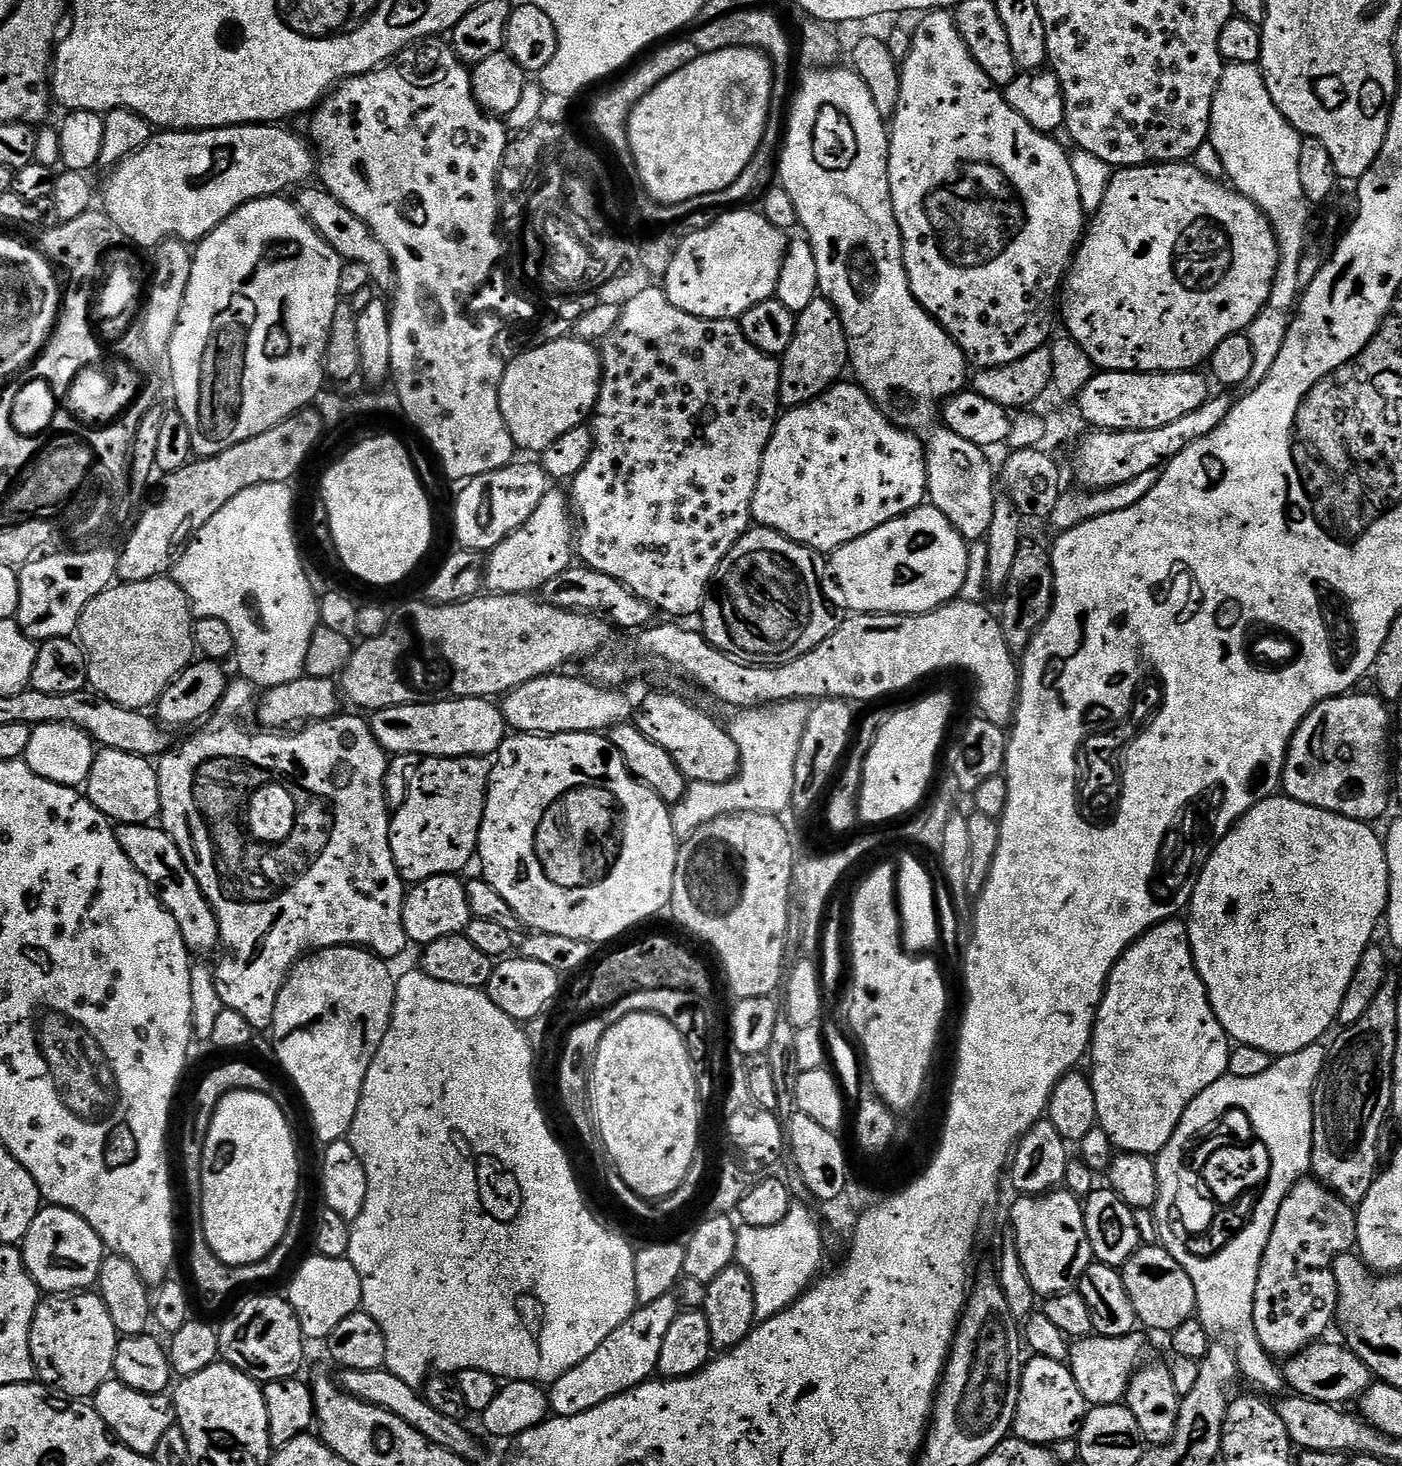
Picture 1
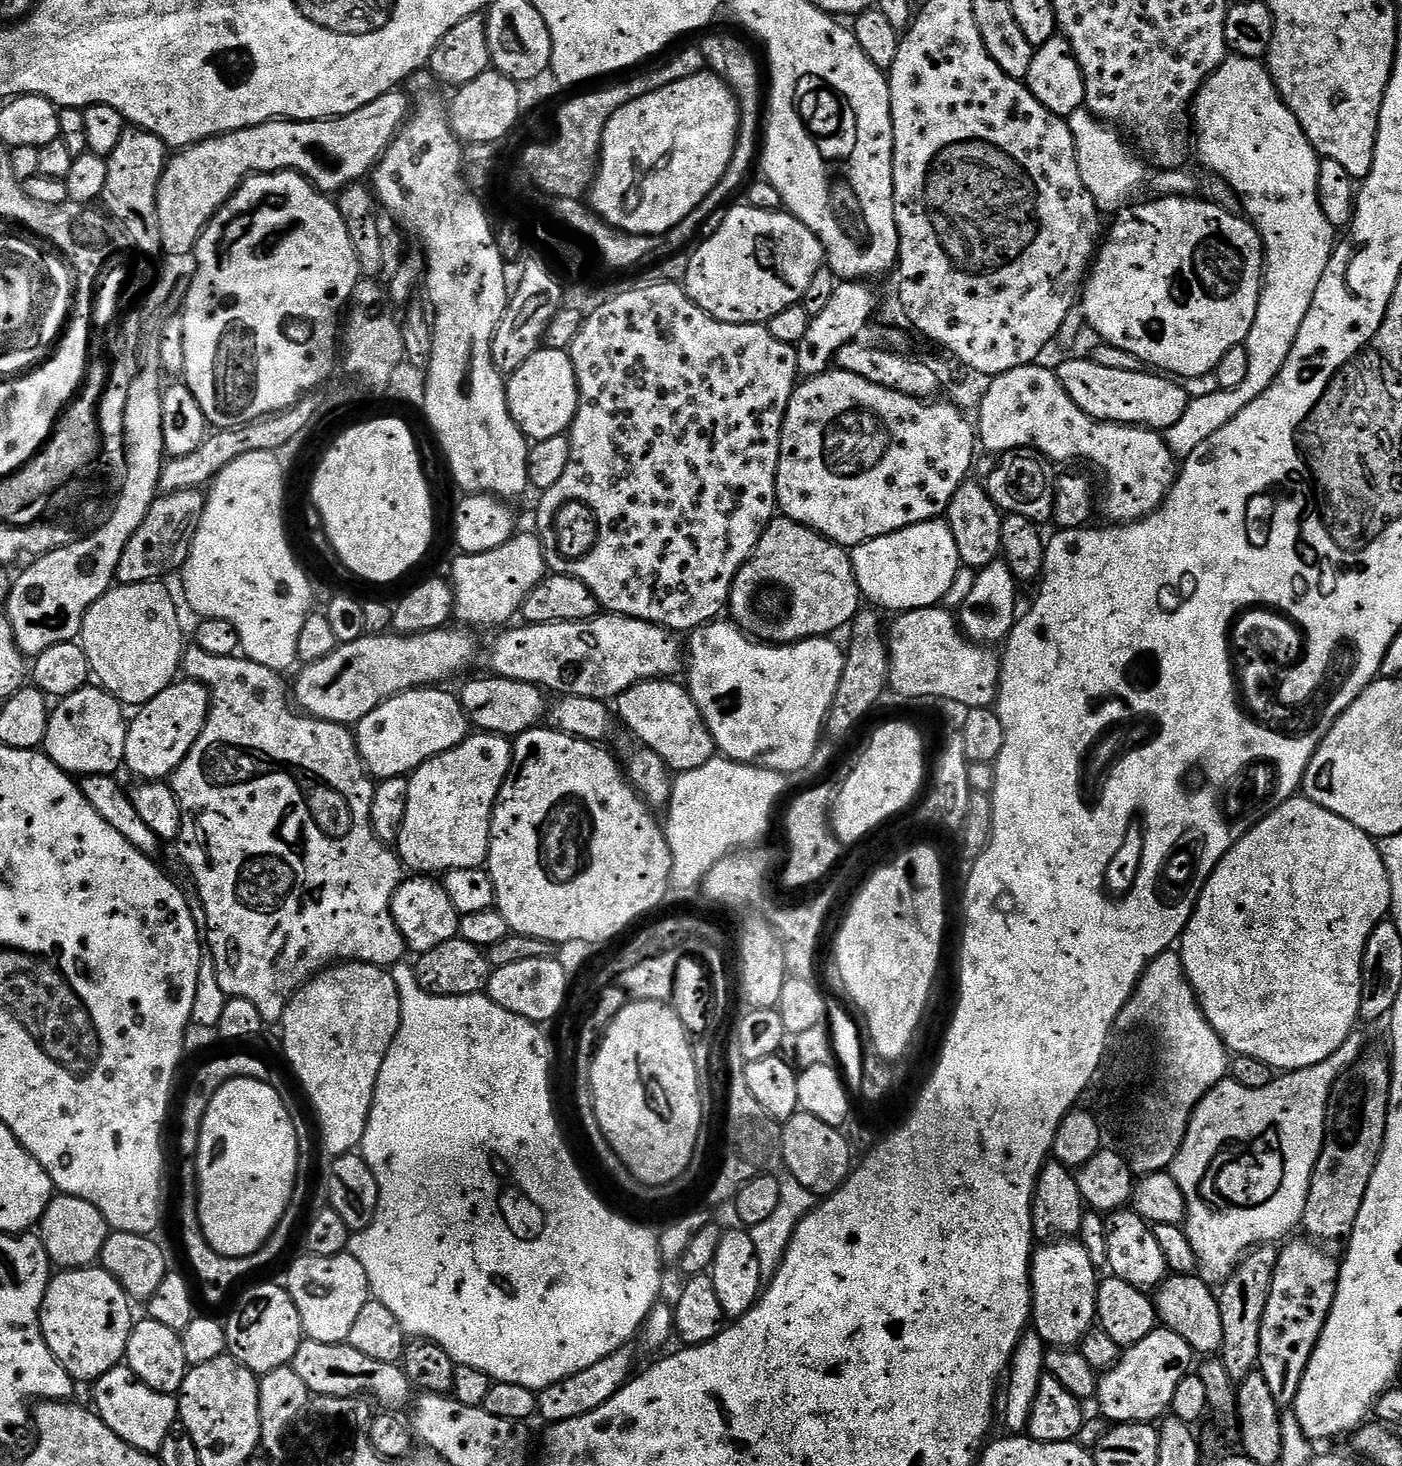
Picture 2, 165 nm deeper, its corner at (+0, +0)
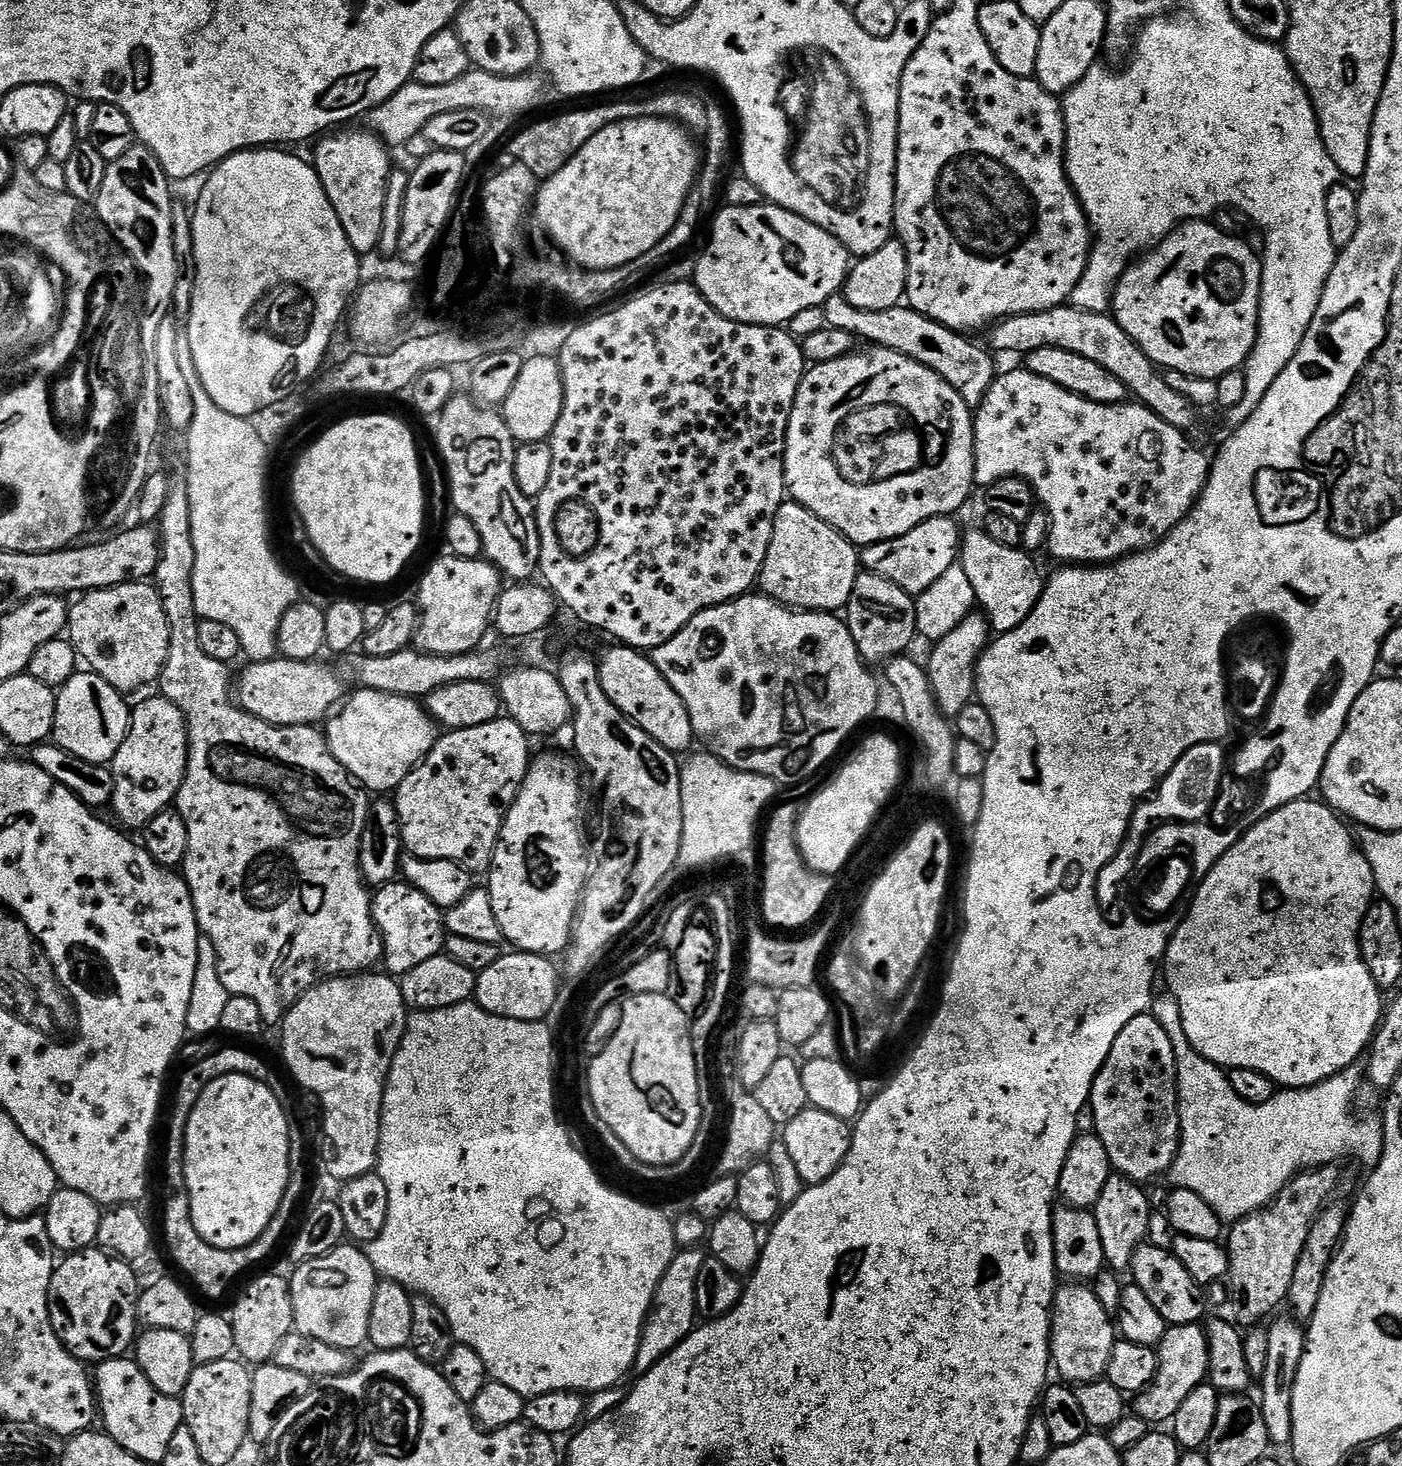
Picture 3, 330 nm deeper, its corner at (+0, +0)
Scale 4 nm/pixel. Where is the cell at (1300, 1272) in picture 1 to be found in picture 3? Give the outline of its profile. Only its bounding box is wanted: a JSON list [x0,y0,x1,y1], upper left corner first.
[1258,1319,1306,1446]

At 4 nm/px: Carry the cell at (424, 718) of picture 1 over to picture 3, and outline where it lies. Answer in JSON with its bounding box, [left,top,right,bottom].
[326,688,438,793]

